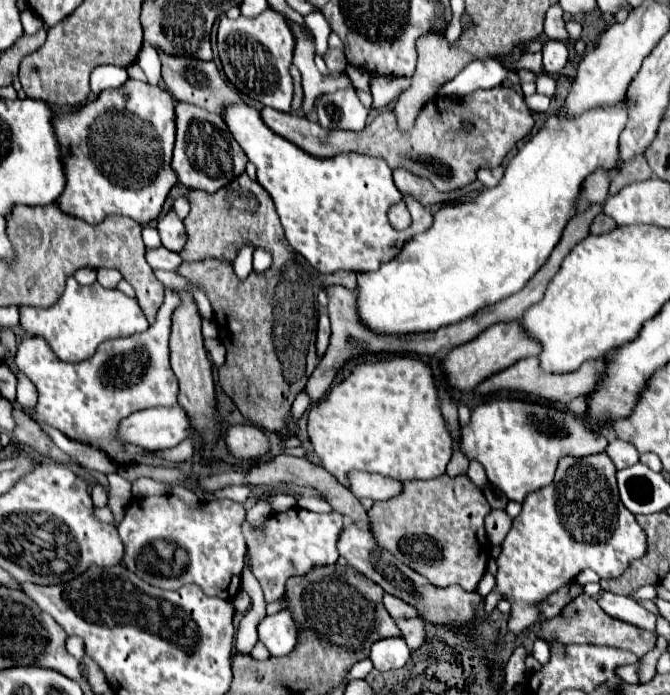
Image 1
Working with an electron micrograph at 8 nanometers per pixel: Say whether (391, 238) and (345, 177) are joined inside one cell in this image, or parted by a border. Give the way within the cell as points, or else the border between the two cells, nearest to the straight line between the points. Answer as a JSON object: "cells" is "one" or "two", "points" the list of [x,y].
{"cells":"one","points":[[371,238]]}

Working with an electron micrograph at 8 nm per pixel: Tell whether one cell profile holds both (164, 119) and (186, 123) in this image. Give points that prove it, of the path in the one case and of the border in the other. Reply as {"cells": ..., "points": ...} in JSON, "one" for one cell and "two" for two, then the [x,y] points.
{"cells":"two","points":[[176,102],[176,141],[174,144],[174,151],[172,154],[171,167],[173,168],[174,174],[177,176],[178,182]]}

